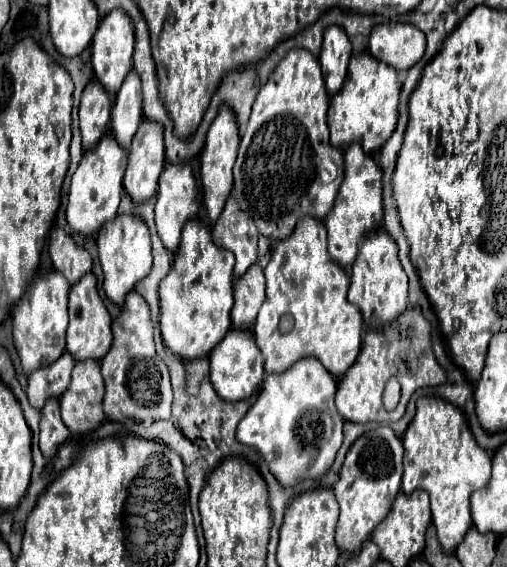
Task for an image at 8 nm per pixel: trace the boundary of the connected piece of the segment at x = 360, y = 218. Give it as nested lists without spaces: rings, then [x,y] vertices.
[[[351,143],[345,149],[345,179],[337,193],[335,205],[325,219],[329,231],[329,257],[341,267],[349,267],[357,255],[357,243],[361,237],[375,227],[381,227],[383,221],[383,203],[381,203],[381,167],[361,151],[359,143]]]

